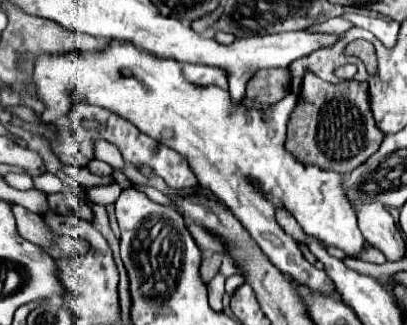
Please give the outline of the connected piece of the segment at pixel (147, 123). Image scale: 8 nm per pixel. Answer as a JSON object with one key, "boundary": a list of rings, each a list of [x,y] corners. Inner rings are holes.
{"boundary":[[[107,41],[107,47],[101,51],[39,55],[35,59],[33,85],[37,99],[45,105],[41,113],[45,123],[67,115],[71,93],[81,93],[87,103],[105,107],[133,121],[133,125],[149,137],[185,155],[199,177],[199,185],[211,189],[229,207],[269,261],[311,291],[325,295],[333,291],[333,283],[323,271],[317,271],[305,261],[299,245],[277,225],[275,207],[263,193],[279,197],[301,229],[325,245],[335,245],[347,255],[355,255],[365,247],[355,209],[345,197],[343,175],[321,171],[317,165],[301,165],[301,161],[285,149],[287,123],[297,105],[295,93],[289,93],[279,105],[259,111],[245,103],[231,101],[229,93],[221,87],[191,85],[183,77],[183,65],[179,61],[155,57],[129,41]],[[247,177],[255,177],[263,191],[253,189]]]}

